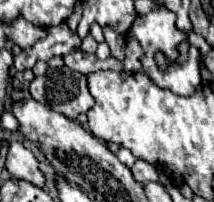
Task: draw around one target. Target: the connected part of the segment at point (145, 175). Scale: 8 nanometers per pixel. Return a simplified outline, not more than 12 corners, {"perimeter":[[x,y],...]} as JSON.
{"perimeter":[[136,160],[132,174],[140,184],[158,182],[152,164]]}

